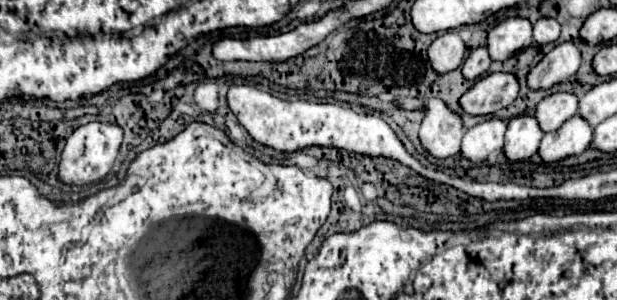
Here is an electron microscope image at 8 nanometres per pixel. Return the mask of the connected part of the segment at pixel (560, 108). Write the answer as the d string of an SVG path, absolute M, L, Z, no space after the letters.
M555 92L537 104L535 118L543 132L557 130L565 120L577 114L579 98L573 92Z

